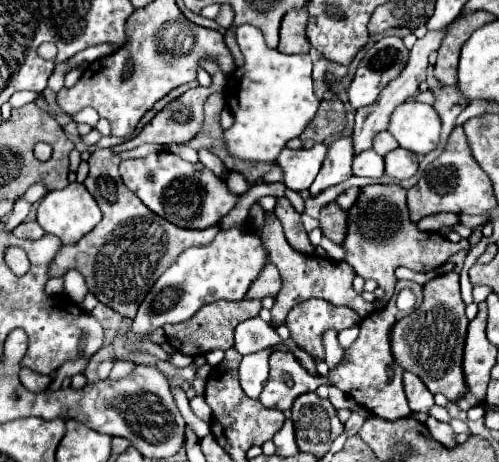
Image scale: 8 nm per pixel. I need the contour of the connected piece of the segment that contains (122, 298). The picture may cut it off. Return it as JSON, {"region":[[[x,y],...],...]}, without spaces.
{"region":[[[142,144],[128,152],[110,152],[108,148],[96,150],[88,164],[90,174],[84,182],[88,192],[98,202],[104,218],[102,222],[86,234],[76,246],[62,246],[56,252],[56,258],[52,260],[50,278],[64,276],[66,270],[76,268],[82,272],[88,290],[106,306],[112,310],[118,310],[126,318],[134,318],[138,304],[144,300],[152,284],[160,278],[160,274],[178,258],[180,252],[184,252],[190,246],[202,246],[210,244],[214,236],[220,230],[220,224],[210,226],[206,230],[184,230],[174,226],[172,222],[160,218],[158,214],[150,212],[138,198],[132,194],[120,180],[118,170],[112,172],[112,166],[118,166],[122,160],[143,158],[148,154],[163,150],[160,144]]]}

